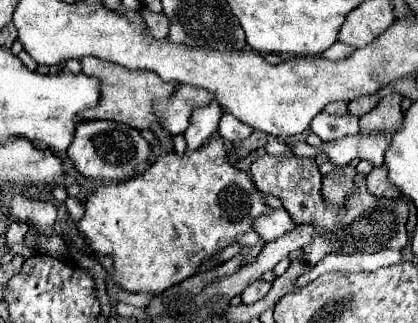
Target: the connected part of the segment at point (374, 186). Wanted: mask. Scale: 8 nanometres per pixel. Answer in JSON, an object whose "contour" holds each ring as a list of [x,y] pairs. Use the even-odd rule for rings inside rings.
{"contour":[[[379,166],[379,168],[373,168],[369,174],[367,174],[367,190],[375,196],[381,196],[383,190],[387,190],[391,184],[387,180],[387,168],[385,166]]]}

